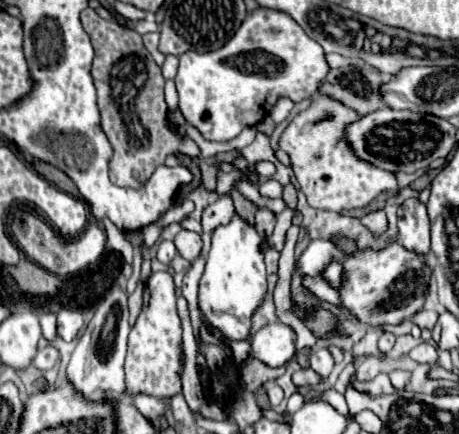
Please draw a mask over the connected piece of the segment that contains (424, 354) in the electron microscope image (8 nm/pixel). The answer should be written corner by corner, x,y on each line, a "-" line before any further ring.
423,343
412,349
408,356
421,364
433,364
438,359
438,352
435,347
427,343

